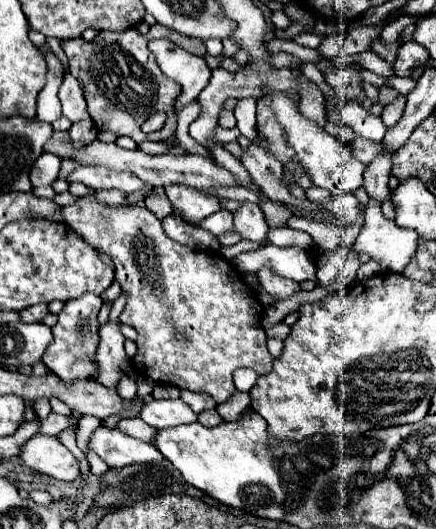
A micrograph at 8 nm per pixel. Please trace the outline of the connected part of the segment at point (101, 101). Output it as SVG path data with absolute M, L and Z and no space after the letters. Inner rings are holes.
M161 24L151 26L147 34L139 34L135 28L127 28L123 32L99 32L93 42L85 42L83 38L63 42L69 70L83 86L87 110L97 130L109 130L117 136L129 136L137 144L145 140L165 140L175 134L177 118L173 114L173 102L181 95L182 88L175 80L163 76L161 68L157 68L155 54L147 46L155 38L167 38L191 54L205 54L205 44L201 40L181 36L179 32ZM155 112L167 114L165 126L159 132L141 134L141 124Z

